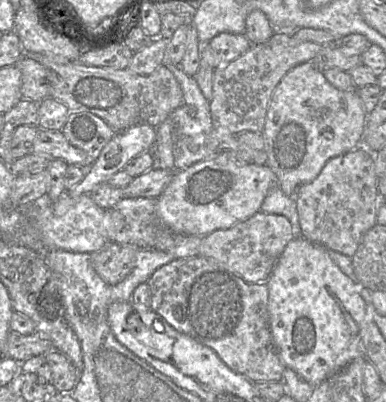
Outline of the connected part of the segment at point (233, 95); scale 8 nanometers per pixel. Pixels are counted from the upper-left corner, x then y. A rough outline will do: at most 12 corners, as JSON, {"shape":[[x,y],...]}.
{"shape":[[276,32],[213,75],[214,128],[262,133],[272,93],[295,66],[362,63]]}

